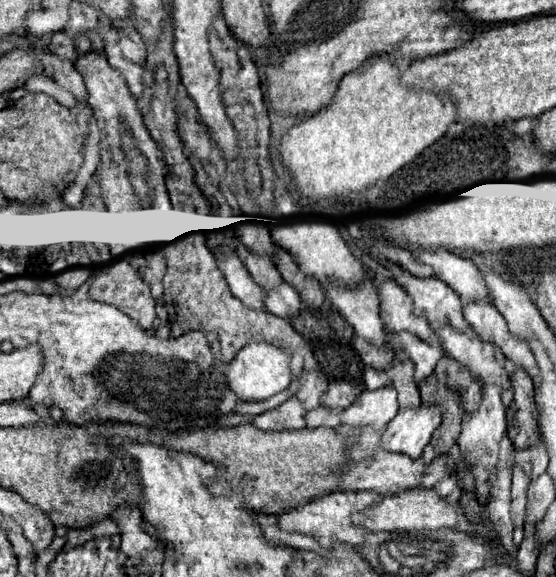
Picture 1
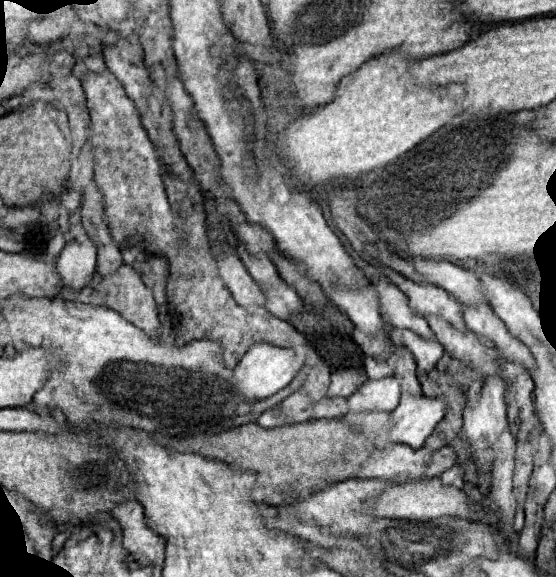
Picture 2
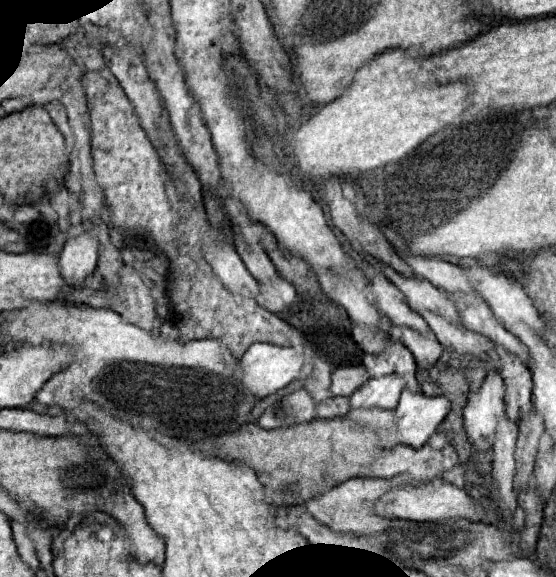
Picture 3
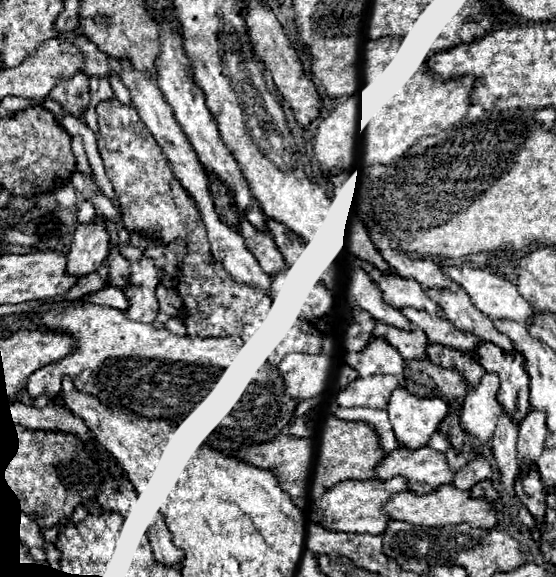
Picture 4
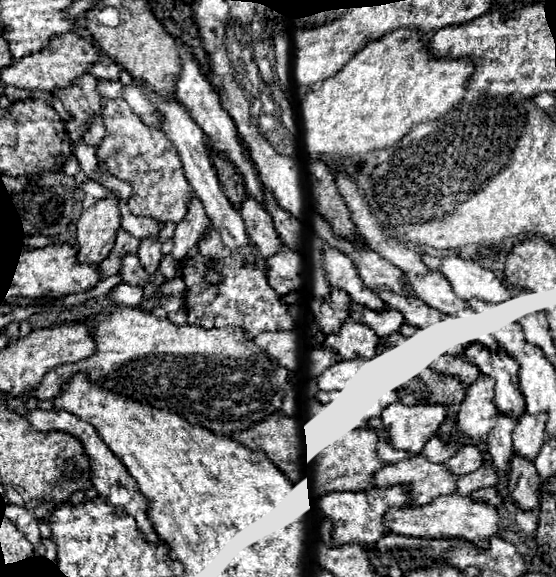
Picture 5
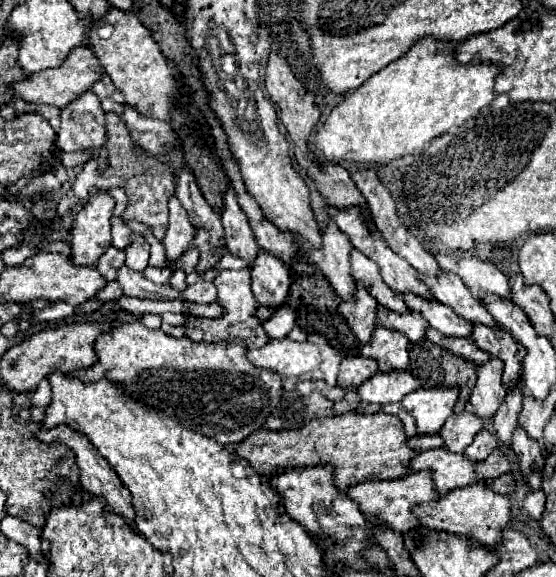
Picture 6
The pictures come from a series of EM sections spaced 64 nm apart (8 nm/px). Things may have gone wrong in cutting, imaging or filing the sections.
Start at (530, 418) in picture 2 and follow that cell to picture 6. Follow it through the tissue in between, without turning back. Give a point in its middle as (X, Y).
(499, 342)

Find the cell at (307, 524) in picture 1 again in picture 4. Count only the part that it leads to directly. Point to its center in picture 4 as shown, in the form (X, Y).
(356, 506)

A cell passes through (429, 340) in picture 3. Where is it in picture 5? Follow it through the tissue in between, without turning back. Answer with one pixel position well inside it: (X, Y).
(385, 322)

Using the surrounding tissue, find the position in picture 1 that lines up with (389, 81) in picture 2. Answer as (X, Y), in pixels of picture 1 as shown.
(391, 80)

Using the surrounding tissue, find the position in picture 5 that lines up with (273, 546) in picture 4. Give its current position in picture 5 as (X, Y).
(289, 547)

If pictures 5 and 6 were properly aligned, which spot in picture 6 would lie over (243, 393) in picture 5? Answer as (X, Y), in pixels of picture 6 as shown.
(234, 406)

